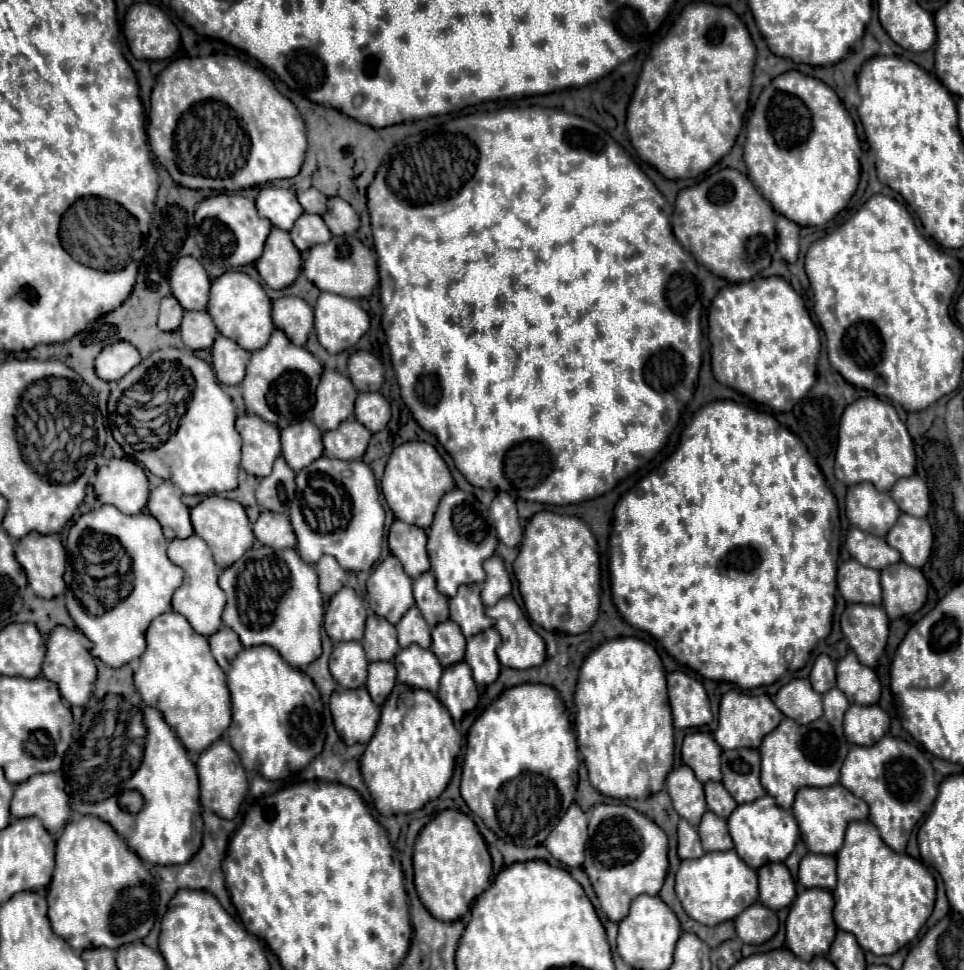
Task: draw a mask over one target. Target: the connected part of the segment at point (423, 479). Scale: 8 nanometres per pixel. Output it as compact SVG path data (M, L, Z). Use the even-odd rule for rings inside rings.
M408 441L394 449L382 477L382 493L396 519L428 529L434 521L434 509L438 507L438 501L446 489L454 489L454 479L448 465L432 445L424 441Z

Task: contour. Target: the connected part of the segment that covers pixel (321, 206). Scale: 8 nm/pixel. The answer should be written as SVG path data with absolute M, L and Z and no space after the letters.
M310 187L310 189L298 193L298 201L300 201L300 205L304 207L306 213L324 213L328 197L322 191Z

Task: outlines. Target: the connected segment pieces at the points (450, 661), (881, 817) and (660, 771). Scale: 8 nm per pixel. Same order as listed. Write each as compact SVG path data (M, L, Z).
M448 619L444 623L438 623L432 629L432 651L442 661L444 667L454 665L454 661L464 659L466 639L462 631L458 629L458 625L454 625L454 621Z
M892 735L882 737L882 741L872 747L850 747L840 771L840 783L868 803L868 819L878 827L884 843L896 853L906 851L912 829L930 813L932 803L938 797L936 771L926 753L920 747Z
M634 637L602 643L580 667L574 703L578 751L584 757L592 787L612 799L648 799L662 791L674 765L674 725L666 697L666 671L656 649Z

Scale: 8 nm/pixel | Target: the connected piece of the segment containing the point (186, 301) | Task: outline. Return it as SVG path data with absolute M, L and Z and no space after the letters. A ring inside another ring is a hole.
M182 257L170 275L172 295L178 297L178 303L184 309L206 309L208 293L210 293L210 279L194 257Z

